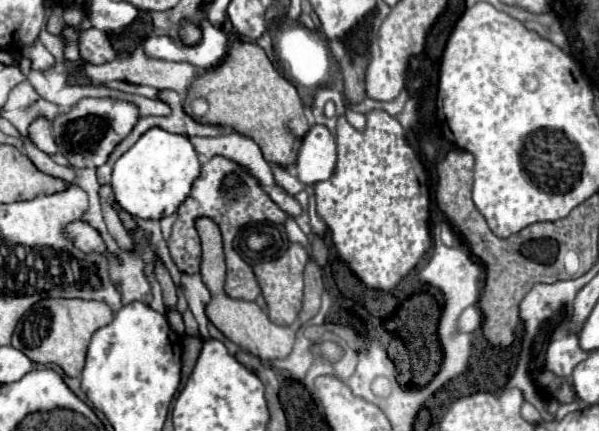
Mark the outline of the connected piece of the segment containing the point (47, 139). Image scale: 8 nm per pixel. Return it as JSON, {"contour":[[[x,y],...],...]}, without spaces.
{"contour":[[[36,120],[36,124],[32,124],[32,136],[30,136],[30,138],[32,138],[32,140],[36,142],[36,146],[38,146],[42,152],[46,152],[48,156],[52,156],[52,154],[58,152],[58,146],[56,146],[52,134],[50,134],[50,124],[48,124],[48,120]]]}

